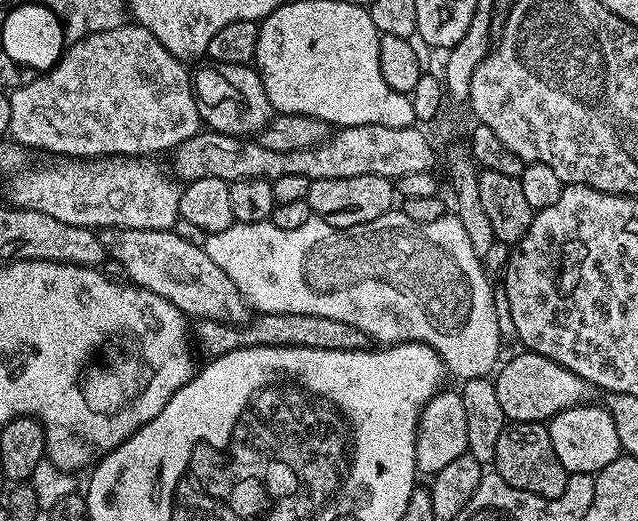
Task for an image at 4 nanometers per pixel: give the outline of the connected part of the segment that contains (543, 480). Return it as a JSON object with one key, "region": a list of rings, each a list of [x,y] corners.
{"region":[[[513,422],[498,437],[494,470],[514,489],[534,493],[543,499],[556,499],[566,489],[570,472],[564,468],[551,444],[550,433],[543,422]]]}

